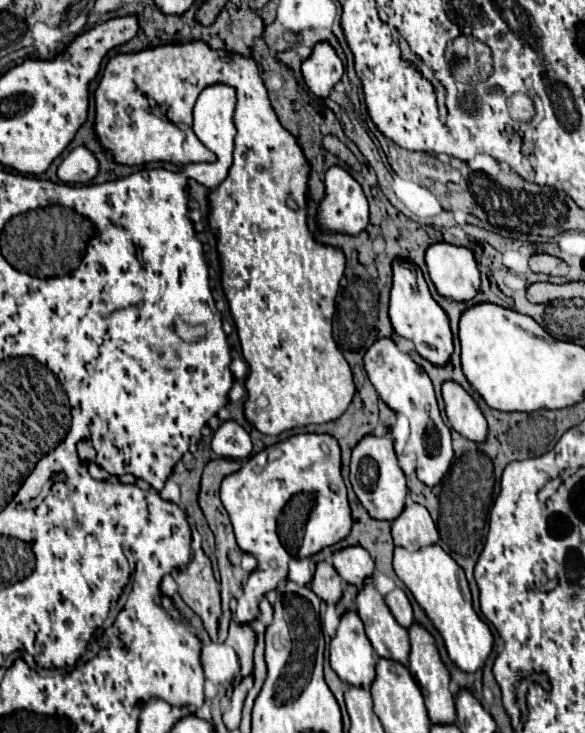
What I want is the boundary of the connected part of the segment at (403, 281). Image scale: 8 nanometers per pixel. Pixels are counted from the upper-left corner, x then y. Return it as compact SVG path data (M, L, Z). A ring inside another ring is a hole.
M405 258L393 260L393 288L391 288L389 318L391 318L393 330L403 338L413 340L417 352L423 358L427 358L429 362L433 362L437 366L447 364L449 356L453 354L453 334L449 328L449 318L447 318L445 310L433 300L427 284L425 284L421 268ZM413 284L417 284L417 294L413 294L413 290L411 290Z

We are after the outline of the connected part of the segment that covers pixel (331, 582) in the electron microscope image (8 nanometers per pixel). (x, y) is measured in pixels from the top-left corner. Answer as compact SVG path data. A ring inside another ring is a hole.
M319 562L315 576L313 576L313 592L325 600L327 604L335 604L341 598L343 592L343 580L335 572L333 564L329 562Z

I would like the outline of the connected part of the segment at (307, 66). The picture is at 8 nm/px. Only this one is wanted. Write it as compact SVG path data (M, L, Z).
M323 40L315 44L313 54L303 62L301 72L309 90L319 98L327 98L329 90L343 76L343 62L335 48Z

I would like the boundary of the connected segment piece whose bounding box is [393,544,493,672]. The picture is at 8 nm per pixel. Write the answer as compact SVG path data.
M431 544L419 550L405 550L397 546L393 552L393 568L399 580L411 590L419 606L425 610L425 614L431 618L431 622L443 636L449 658L463 672L479 670L491 654L493 634L489 626L473 610L469 594L465 594L467 588L461 582L461 566L439 544Z

